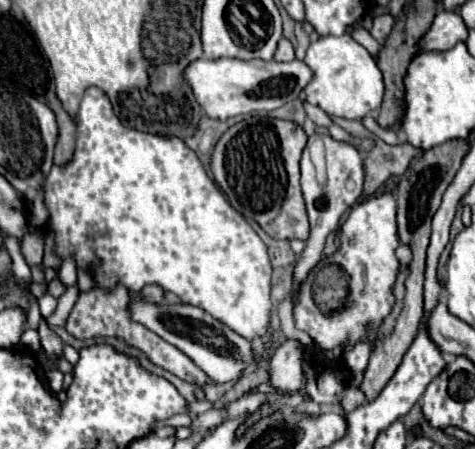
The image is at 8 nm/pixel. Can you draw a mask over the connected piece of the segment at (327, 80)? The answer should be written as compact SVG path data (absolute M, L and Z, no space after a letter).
M350 34L342 36L322 36L310 44L306 50L304 62L312 70L312 80L304 88L306 100L314 106L320 106L326 114L344 116L344 118L362 118L372 110L380 108L384 96L382 72L376 66L376 60L362 48Z

